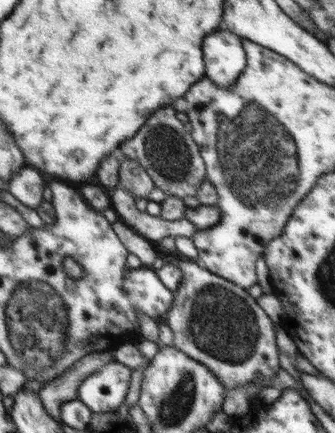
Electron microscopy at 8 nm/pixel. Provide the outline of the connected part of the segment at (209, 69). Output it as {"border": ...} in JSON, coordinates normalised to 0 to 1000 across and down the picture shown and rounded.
{"border":[[[648,67],[606,92],[612,176],[648,201],[690,206],[734,152],[734,104],[687,69]]]}

